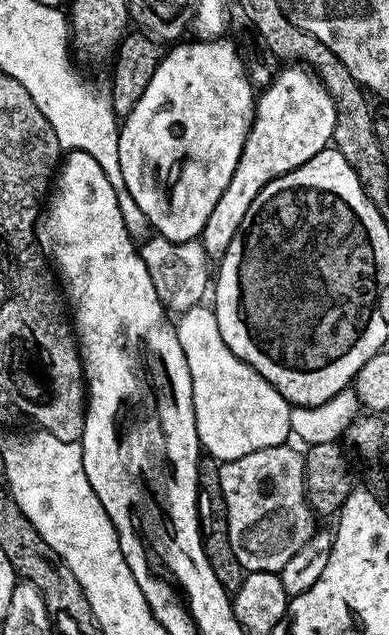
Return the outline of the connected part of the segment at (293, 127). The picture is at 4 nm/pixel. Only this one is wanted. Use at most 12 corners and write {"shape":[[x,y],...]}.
{"shape":[[310,69],[258,94],[237,171],[201,240],[229,251],[269,182],[332,144],[337,111]]}

